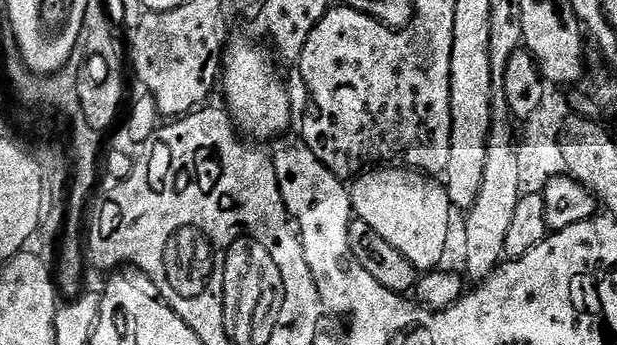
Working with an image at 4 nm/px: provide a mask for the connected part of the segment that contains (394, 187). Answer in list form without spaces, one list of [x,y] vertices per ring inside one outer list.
[[[381,167],[360,174],[352,182],[351,196],[356,219],[367,223],[376,235],[382,236],[400,255],[405,256],[416,270],[430,271],[438,268],[443,247],[446,246],[447,225],[453,207],[440,180],[404,167]]]

